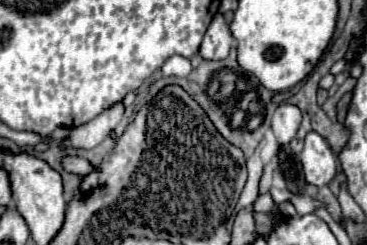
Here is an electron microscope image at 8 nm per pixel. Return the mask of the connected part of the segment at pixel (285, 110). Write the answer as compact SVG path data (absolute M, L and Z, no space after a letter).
M282 104L278 106L278 110L274 112L274 118L272 118L272 130L274 130L274 136L278 140L278 146L286 146L298 132L298 126L300 126L300 110L292 104Z

